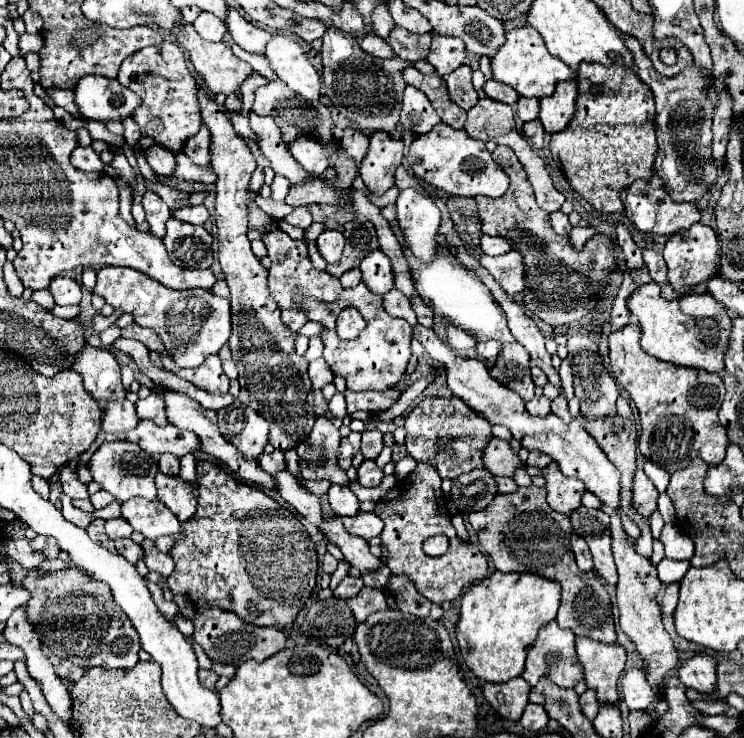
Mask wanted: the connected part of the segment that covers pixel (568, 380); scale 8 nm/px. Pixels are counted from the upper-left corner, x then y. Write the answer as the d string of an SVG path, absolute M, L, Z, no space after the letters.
M564 359L558 372L563 390L565 390L565 396L567 396L567 400L571 400L571 398L573 398L573 374L571 374L571 362Z

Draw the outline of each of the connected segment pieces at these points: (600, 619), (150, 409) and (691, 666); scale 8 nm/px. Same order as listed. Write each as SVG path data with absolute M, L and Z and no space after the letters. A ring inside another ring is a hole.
M521 486L511 494L497 494L485 510L471 512L469 522L477 532L479 544L493 558L493 566L499 572L533 572L533 574L539 574L543 578L549 578L549 580L561 584L561 590L563 590L561 592L561 606L559 606L557 618L555 618L561 628L571 628L577 636L591 636L593 640L615 644L617 636L615 636L615 630L613 630L613 614L611 614L609 594L607 594L603 582L599 580L599 576L595 572L581 572L577 568L575 556L573 556L573 550L571 550L569 518L563 516L561 512L553 510L547 504L545 494L547 494L545 488L537 488L537 486L529 486L529 488Z
M149 394L145 400L137 400L135 406L137 406L139 418L149 418L149 420L155 420L157 424L167 424L163 400L159 400L159 396Z
M697 654L681 662L677 676L687 688L695 688L697 692L713 692L717 682L715 668L717 668L717 660L713 656Z

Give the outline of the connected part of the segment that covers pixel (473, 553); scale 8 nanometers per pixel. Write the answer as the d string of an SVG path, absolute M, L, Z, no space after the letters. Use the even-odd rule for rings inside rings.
M417 464L417 468L407 478L399 480L397 486L375 504L373 512L385 522L381 546L385 550L385 562L389 570L393 574L409 576L415 582L415 588L427 600L435 604L451 602L459 598L469 586L487 576L487 558L479 546L473 542L463 542L457 536L447 512L441 478L435 468L431 468L431 464ZM433 534L445 534L449 538L449 550L443 556L427 556L423 552L423 542Z

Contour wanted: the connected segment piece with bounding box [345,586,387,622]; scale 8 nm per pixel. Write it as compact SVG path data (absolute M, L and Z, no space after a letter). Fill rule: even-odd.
M363 586L361 592L349 600L345 600L355 616L357 622L361 622L363 618L367 618L371 612L377 612L377 610L383 610L387 608L387 602L385 602L385 594L379 590L379 588L367 588Z

